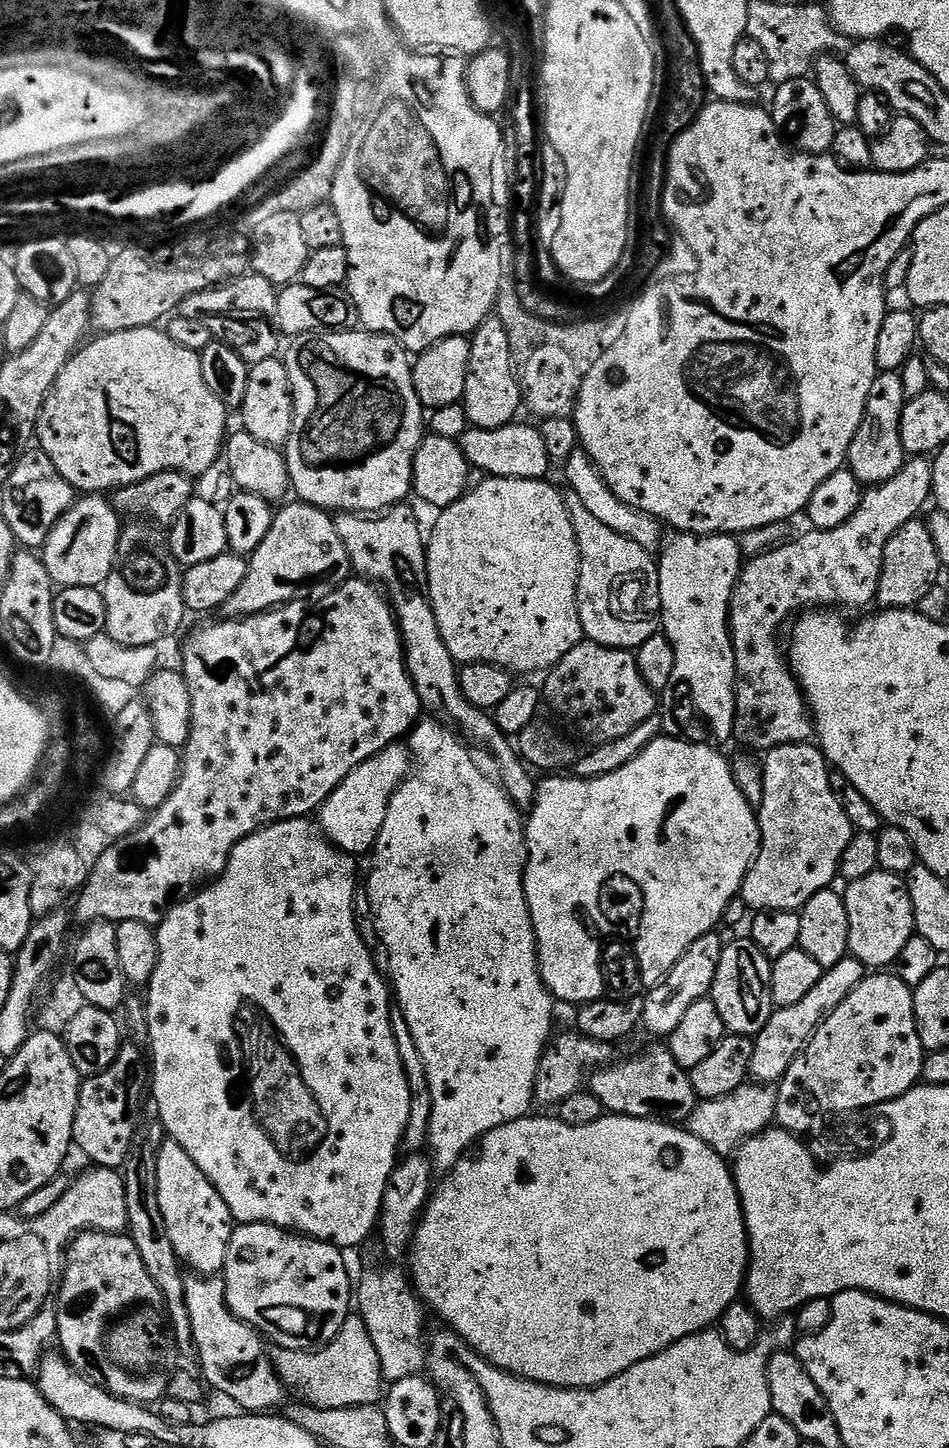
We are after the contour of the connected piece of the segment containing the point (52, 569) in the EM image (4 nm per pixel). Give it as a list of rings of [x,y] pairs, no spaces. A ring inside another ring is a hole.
[[[104,494],[81,495],[70,510],[62,514],[42,549],[42,559],[53,585],[60,588],[100,588],[112,572],[121,535],[122,517],[111,499]]]

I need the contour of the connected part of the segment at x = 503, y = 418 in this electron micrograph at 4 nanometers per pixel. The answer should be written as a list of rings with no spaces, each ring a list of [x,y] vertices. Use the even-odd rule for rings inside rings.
[[[489,318],[471,333],[470,366],[466,374],[463,405],[468,423],[474,428],[501,428],[513,423],[522,412],[520,383],[516,380],[516,367],[512,364],[510,338],[499,318]]]

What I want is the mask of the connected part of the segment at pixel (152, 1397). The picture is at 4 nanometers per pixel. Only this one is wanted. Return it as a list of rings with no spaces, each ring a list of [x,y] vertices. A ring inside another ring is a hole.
[[[89,1230],[73,1238],[64,1254],[64,1276],[56,1298],[56,1340],[64,1359],[76,1371],[112,1395],[145,1406],[165,1399],[168,1381],[178,1368],[176,1336],[162,1294],[154,1286],[154,1278],[146,1271],[142,1254],[138,1254],[131,1236]]]

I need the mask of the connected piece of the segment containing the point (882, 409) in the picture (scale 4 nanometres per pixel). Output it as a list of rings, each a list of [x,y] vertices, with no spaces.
[[[880,372],[874,378],[874,386],[870,386],[870,398],[866,398],[866,410],[862,426],[858,426],[858,434],[854,434],[854,442],[850,442],[847,467],[860,479],[861,485],[875,486],[894,478],[898,470],[902,470],[906,453],[902,446],[900,423],[906,397],[902,390],[902,378],[899,372]]]

